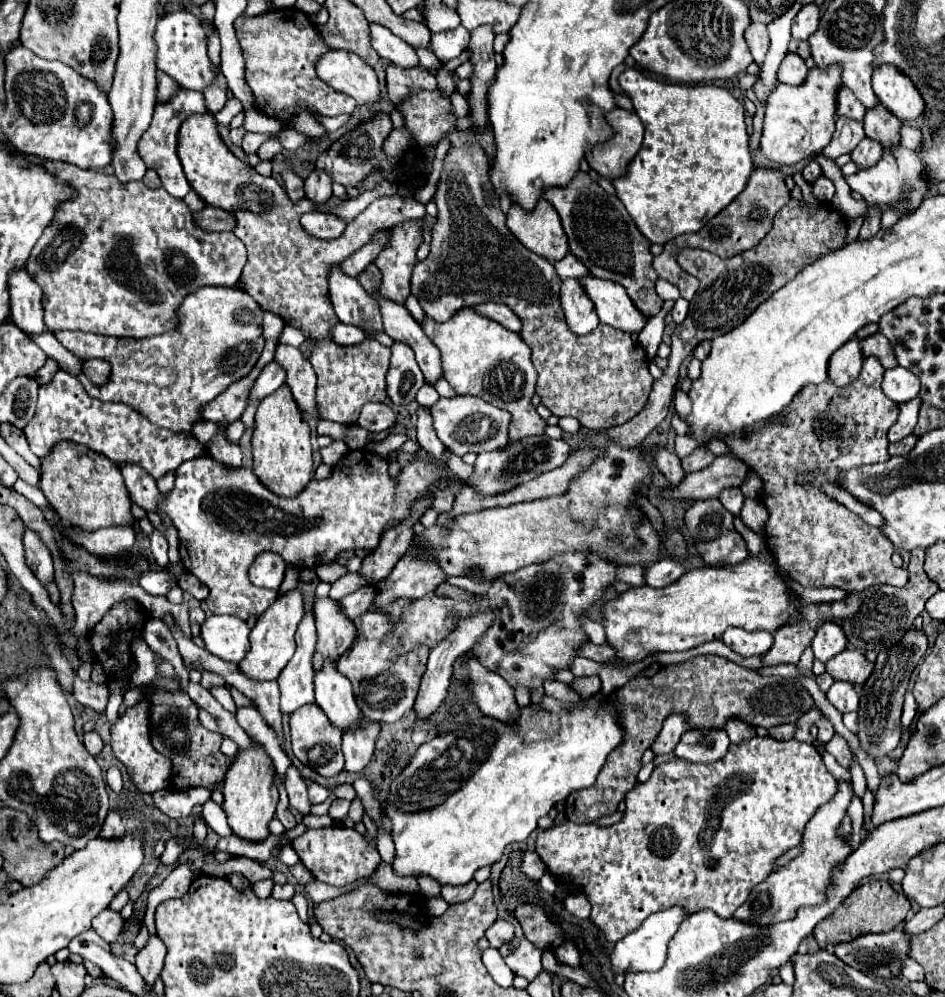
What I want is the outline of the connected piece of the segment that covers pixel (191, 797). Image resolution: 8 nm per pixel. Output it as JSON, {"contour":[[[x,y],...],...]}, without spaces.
{"contour":[[[196,789],[196,791],[186,791],[186,793],[178,793],[178,791],[158,791],[152,795],[156,807],[166,813],[168,817],[188,817],[192,815],[192,809],[196,805],[204,805],[210,799],[210,791],[206,789]]]}

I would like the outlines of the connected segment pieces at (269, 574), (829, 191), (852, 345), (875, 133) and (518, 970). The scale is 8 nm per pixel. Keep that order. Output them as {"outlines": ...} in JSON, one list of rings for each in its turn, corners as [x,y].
{"outlines":[[[[260,553],[250,565],[250,581],[256,587],[278,589],[284,579],[286,561],[278,553]]],[[[818,177],[814,183],[812,183],[812,191],[814,191],[814,195],[816,197],[820,197],[822,201],[830,201],[832,197],[834,197],[834,191],[836,191],[836,187],[834,187],[834,183],[828,179],[828,177]]],[[[854,337],[850,339],[850,343],[846,343],[846,347],[840,347],[834,353],[834,359],[830,359],[830,379],[838,387],[852,383],[862,369],[862,361],[864,355],[860,349],[860,341]]],[[[876,103],[864,115],[864,131],[866,137],[880,141],[884,147],[892,147],[900,143],[900,125],[902,121],[894,117],[882,103]]],[[[514,937],[512,941],[504,943],[500,947],[500,955],[502,955],[504,963],[514,971],[514,975],[526,977],[528,981],[534,981],[538,977],[538,973],[542,971],[542,965],[540,965],[542,951],[538,951],[524,937],[522,939]]]]}

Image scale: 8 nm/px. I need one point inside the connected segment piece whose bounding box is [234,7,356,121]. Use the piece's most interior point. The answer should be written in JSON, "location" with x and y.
{"location":[280,48]}

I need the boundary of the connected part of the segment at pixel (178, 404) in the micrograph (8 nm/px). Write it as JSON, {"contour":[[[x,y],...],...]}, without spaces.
{"contour":[[[202,287],[190,295],[186,295],[182,299],[182,305],[178,307],[176,311],[178,315],[178,329],[174,331],[166,331],[162,335],[154,335],[154,337],[146,337],[146,339],[128,339],[128,337],[104,337],[104,335],[94,335],[94,333],[76,333],[76,331],[56,331],[56,339],[72,353],[76,355],[80,361],[88,361],[88,359],[104,359],[111,365],[110,381],[102,387],[94,387],[90,383],[86,383],[84,377],[80,377],[80,381],[84,383],[84,389],[96,397],[96,399],[102,399],[102,401],[112,401],[112,403],[124,403],[128,407],[132,407],[134,411],[138,411],[140,415],[144,415],[146,419],[150,419],[154,425],[158,427],[164,427],[164,429],[170,429],[174,433],[192,433],[194,429],[194,423],[196,421],[202,421],[202,409],[204,405],[208,405],[212,399],[216,399],[218,395],[222,395],[232,383],[244,379],[256,365],[260,353],[262,353],[262,347],[264,347],[264,337],[262,337],[262,309],[258,307],[258,303],[254,303],[254,299],[250,299],[248,293],[242,293],[234,287]]]}

